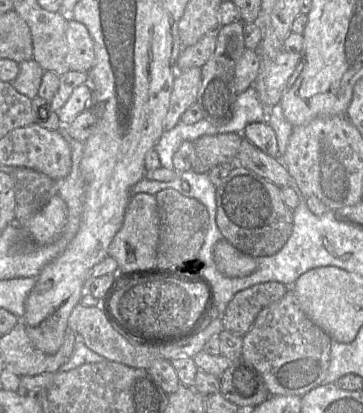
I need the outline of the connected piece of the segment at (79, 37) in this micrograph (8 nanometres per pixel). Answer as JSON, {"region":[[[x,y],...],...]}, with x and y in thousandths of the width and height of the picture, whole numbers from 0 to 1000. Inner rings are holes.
{"region":[[[193,48],[179,77],[185,133],[182,150],[193,172],[248,174],[259,145],[259,102],[240,65],[209,51]]]}

